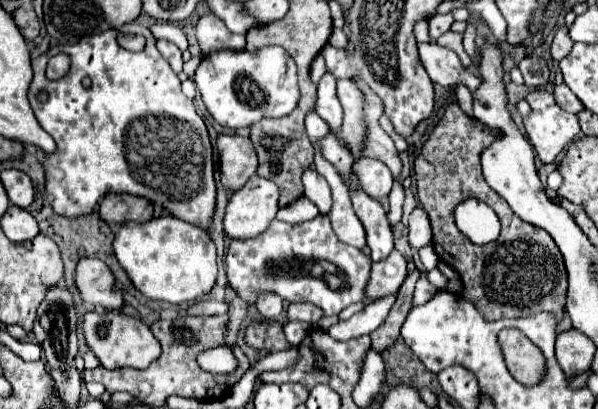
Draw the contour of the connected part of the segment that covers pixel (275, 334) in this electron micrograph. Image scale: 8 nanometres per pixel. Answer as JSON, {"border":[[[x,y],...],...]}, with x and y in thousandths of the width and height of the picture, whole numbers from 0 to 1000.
{"border":[[[426,785],[426,790],[420,790],[410,809],[410,834],[423,853],[440,858],[440,863],[473,858],[473,853],[487,848],[473,819],[473,795],[467,795],[463,785]]]}

